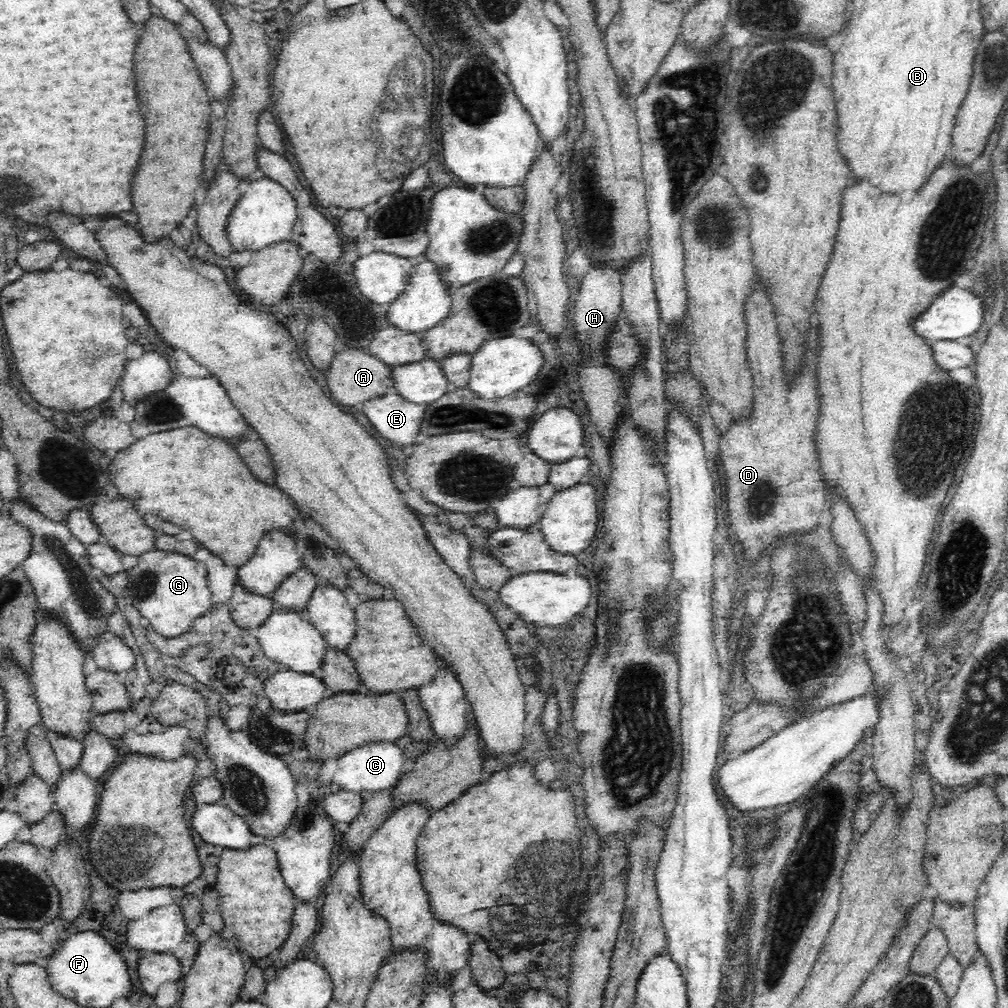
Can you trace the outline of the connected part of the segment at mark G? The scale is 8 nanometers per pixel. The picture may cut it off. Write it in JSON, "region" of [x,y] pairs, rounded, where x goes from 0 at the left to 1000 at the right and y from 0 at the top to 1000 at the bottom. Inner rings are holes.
{"region":[[[154,544],[136,554],[136,560],[127,565],[131,599],[141,612],[149,616],[157,629],[180,634],[190,623],[194,613],[202,611],[210,601],[210,586],[206,583],[205,563],[186,551],[163,548]]]}

